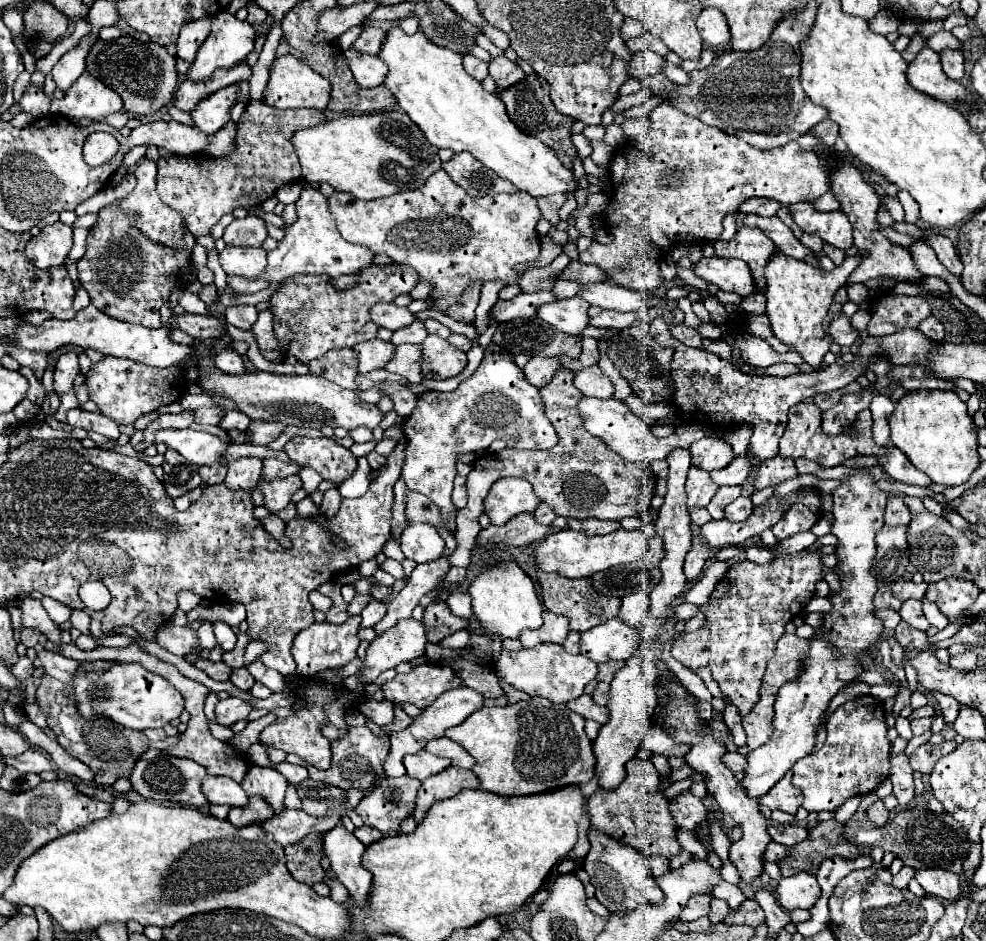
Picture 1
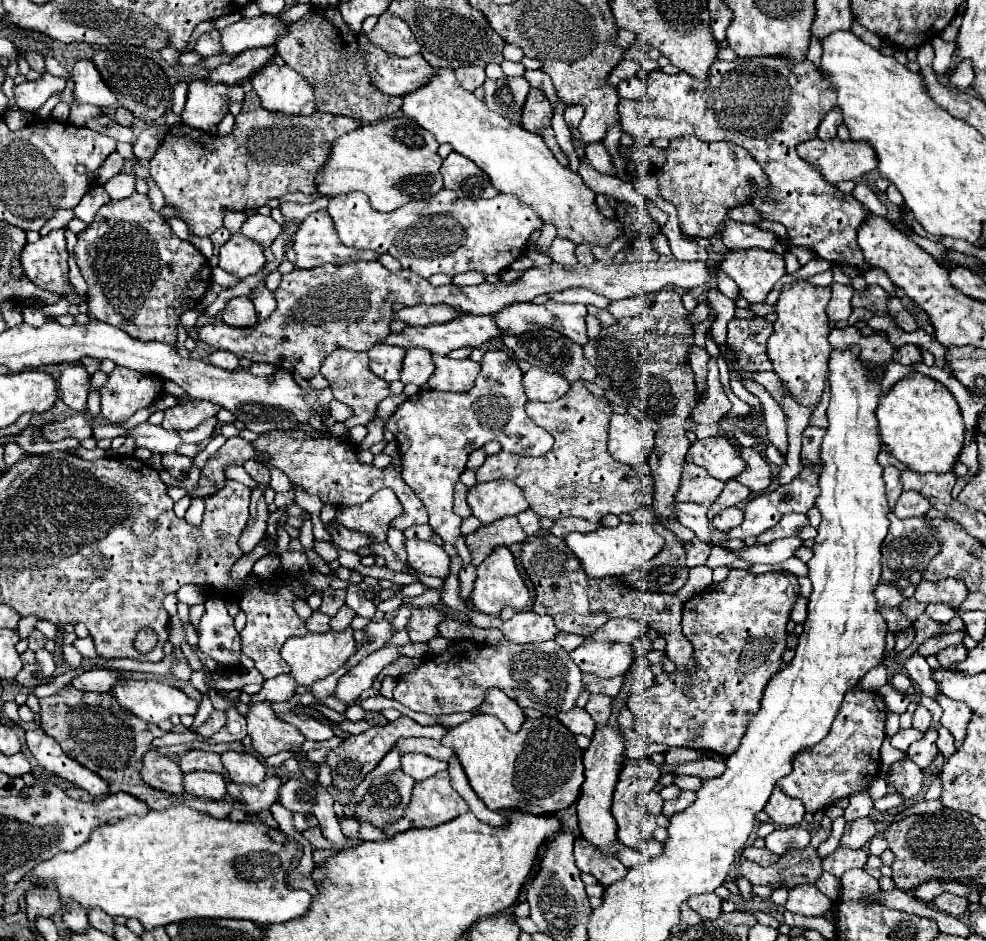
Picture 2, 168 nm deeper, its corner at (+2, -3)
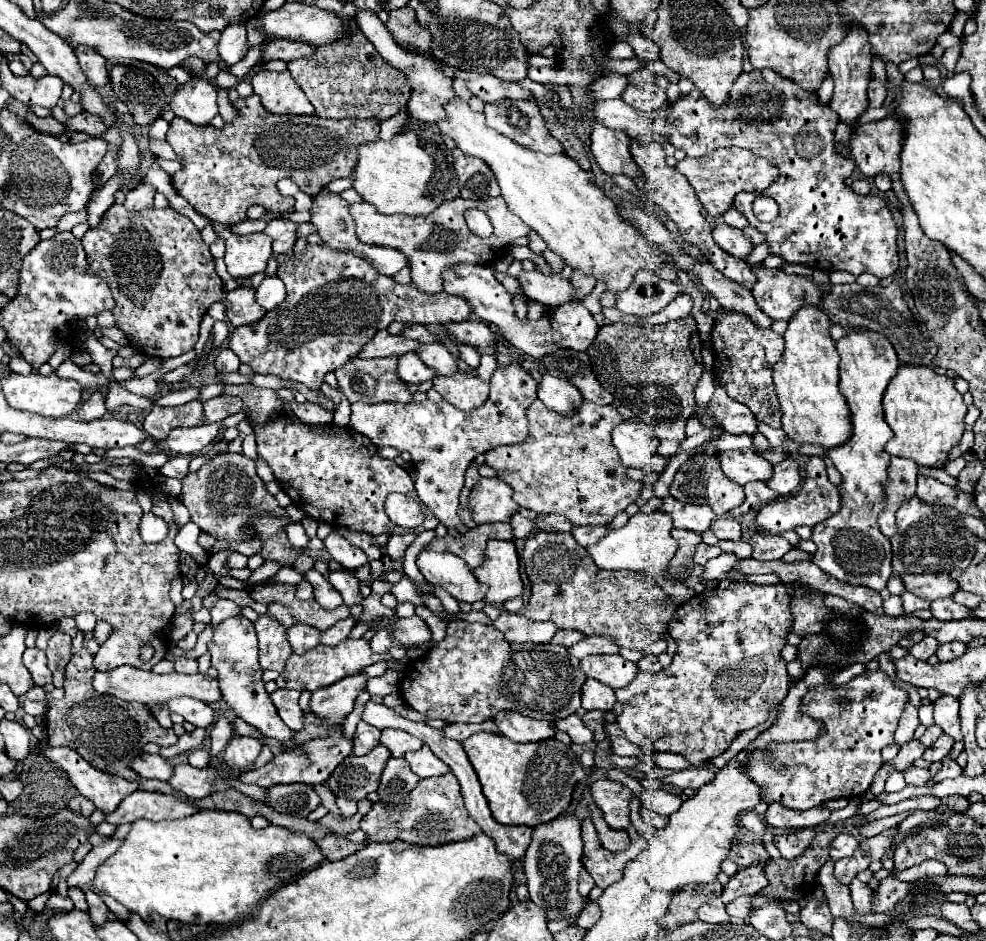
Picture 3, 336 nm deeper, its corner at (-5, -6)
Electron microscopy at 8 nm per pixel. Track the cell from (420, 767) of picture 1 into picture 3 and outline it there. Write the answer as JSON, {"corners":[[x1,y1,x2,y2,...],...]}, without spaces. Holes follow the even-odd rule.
{"corners":[[423,744,421,750,417,752,407,752,405,754,407,762,411,764,411,770,419,776,419,778,431,778,431,776,443,776,449,772,449,766,439,760,431,750,429,746]]}

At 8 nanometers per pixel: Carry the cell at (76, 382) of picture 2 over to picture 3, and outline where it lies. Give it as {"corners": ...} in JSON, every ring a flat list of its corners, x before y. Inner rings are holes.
{"corners":[[95,392,95,394,91,394,89,400,85,400,81,404,81,410,77,410,77,418,83,422,91,422,97,418,103,418,105,412,107,412,105,410,105,396,101,392]]}

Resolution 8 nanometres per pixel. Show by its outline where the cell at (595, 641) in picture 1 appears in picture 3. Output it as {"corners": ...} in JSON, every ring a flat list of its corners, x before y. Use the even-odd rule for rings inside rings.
{"corners":[[617,654,583,658,581,670,587,678,595,678,613,690,627,686,637,674,637,666,633,662,627,662,625,658,621,658]]}

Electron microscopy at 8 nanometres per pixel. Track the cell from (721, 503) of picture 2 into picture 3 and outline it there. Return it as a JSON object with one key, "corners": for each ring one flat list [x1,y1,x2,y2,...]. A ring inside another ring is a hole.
{"corners":[[751,482,745,486,745,502,739,508,733,508,729,512,731,518,741,518,743,514,747,514,749,510,757,510,761,506,765,506,767,502,775,500,779,494,773,492,765,482]]}

